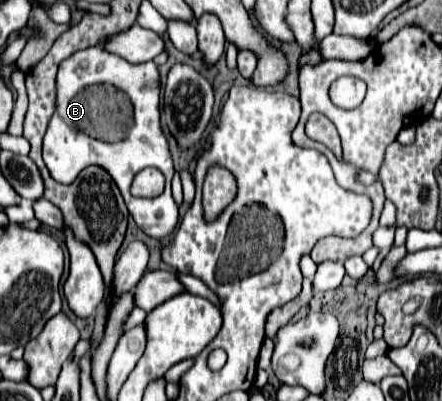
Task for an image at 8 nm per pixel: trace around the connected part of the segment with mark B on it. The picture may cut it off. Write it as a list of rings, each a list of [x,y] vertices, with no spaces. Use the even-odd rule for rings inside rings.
[[[103,48],[79,50],[59,64],[55,112],[49,120],[49,126],[47,126],[47,132],[43,138],[43,162],[55,182],[71,184],[83,168],[87,168],[87,166],[103,168],[119,186],[121,196],[129,208],[129,214],[133,216],[137,226],[153,238],[169,236],[179,222],[177,204],[171,196],[173,160],[171,160],[171,152],[169,152],[169,142],[161,130],[159,92],[161,92],[161,80],[159,80],[157,66],[153,62],[129,64],[123,58],[119,58],[117,54],[109,54]],[[147,166],[157,166],[165,174],[165,178],[167,178],[165,192],[157,198],[133,198],[129,192],[131,182],[133,182],[135,174]]]

